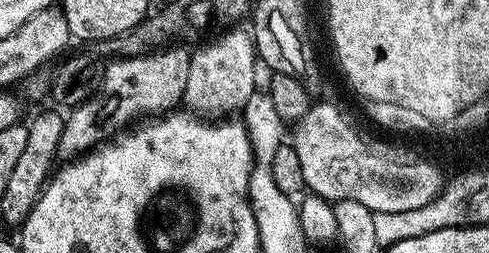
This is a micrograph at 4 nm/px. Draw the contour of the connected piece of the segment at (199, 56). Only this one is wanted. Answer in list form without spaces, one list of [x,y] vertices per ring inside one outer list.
[[[228,28],[225,34],[209,40],[205,46],[191,51],[190,76],[186,79],[186,92],[183,105],[189,111],[199,112],[204,116],[220,116],[225,110],[225,115],[232,116],[235,112],[243,111],[246,100],[257,93],[256,54],[253,36],[247,29]]]

